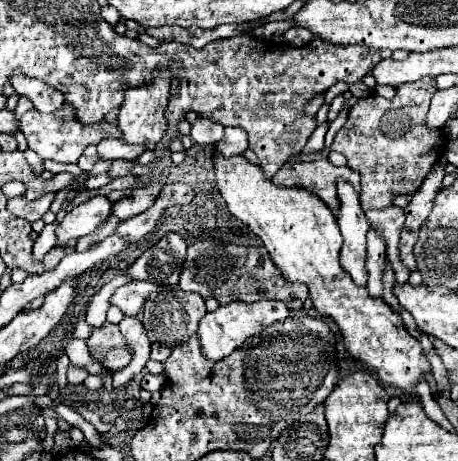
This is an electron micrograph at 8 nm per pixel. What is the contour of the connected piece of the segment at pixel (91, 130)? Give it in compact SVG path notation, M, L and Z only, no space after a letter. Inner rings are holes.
M64 102L57 111L53 113L39 113L37 109L29 109L19 119L21 131L29 143L29 149L33 149L43 159L51 159L57 163L77 163L83 149L87 145L97 145L99 141L107 137L121 137L121 131L117 129L117 121L101 121L93 125L83 125L75 118L75 109L69 103Z

